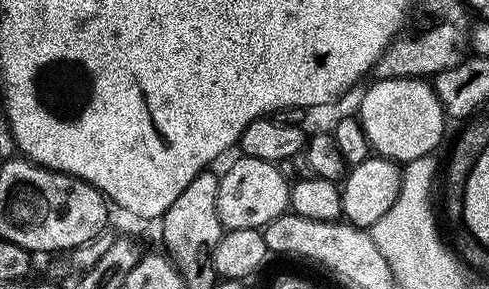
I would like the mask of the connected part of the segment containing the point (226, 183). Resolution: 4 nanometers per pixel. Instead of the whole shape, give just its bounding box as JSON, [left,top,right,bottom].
[216,155,289,226]

